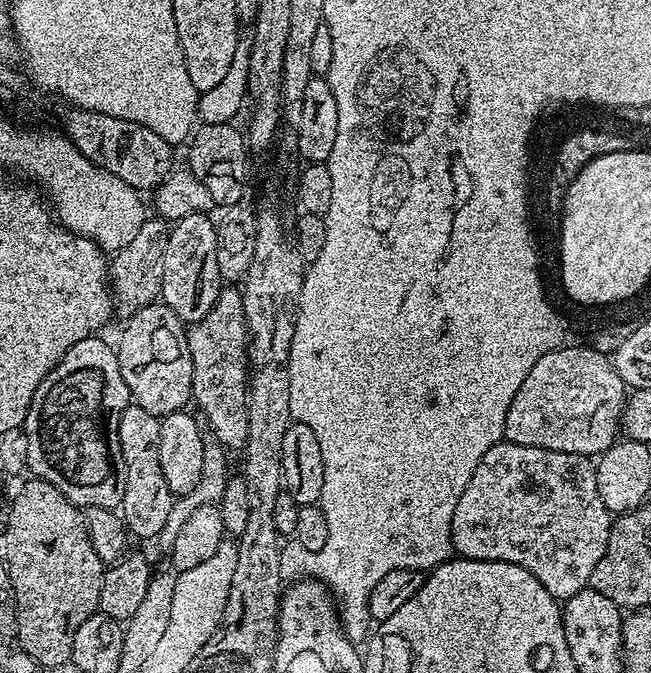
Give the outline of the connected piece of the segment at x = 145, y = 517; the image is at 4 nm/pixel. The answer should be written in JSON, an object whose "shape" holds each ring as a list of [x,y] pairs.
{"shape":[[[135,402],[129,403],[128,409],[122,414],[118,422],[118,438],[122,450],[124,463],[124,497],[120,503],[119,511],[124,517],[124,524],[133,537],[148,540],[159,537],[161,530],[166,526],[166,518],[170,518],[170,510],[174,497],[170,486],[166,486],[166,477],[162,474],[162,457],[158,454],[158,438],[160,437],[160,417],[150,414],[150,410],[142,410]]]}

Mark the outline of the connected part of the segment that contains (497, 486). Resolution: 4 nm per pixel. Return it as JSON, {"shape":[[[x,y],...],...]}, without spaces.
{"shape":[[[501,442],[490,446],[486,454],[482,454],[482,462],[478,462],[474,474],[470,474],[470,482],[466,482],[466,490],[462,490],[462,498],[458,498],[458,506],[454,506],[454,518],[452,519],[452,547],[457,557],[465,560],[489,560],[490,562],[510,562],[514,566],[522,566],[522,570],[530,570],[546,590],[558,602],[574,598],[578,590],[589,587],[594,574],[594,566],[602,554],[606,554],[606,546],[610,542],[610,530],[612,529],[613,513],[609,512],[606,502],[602,502],[602,494],[598,494],[598,478],[596,477],[596,465],[587,456],[566,454],[558,450],[546,450],[534,446],[518,446]]]}

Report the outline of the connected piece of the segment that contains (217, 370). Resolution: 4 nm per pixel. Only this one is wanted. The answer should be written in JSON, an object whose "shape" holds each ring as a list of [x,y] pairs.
{"shape":[[[221,287],[220,297],[210,314],[187,329],[192,363],[192,400],[198,412],[205,416],[208,432],[225,450],[243,449],[248,433],[248,327],[244,317],[244,294],[239,287]]]}

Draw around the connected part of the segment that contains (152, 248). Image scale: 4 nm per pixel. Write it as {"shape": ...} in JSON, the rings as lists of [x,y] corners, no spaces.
{"shape":[[[159,218],[151,219],[145,219],[140,229],[132,233],[130,242],[126,242],[126,246],[119,249],[110,260],[110,291],[114,297],[114,308],[124,318],[133,316],[138,309],[160,300],[164,243],[168,241],[170,228]]]}

